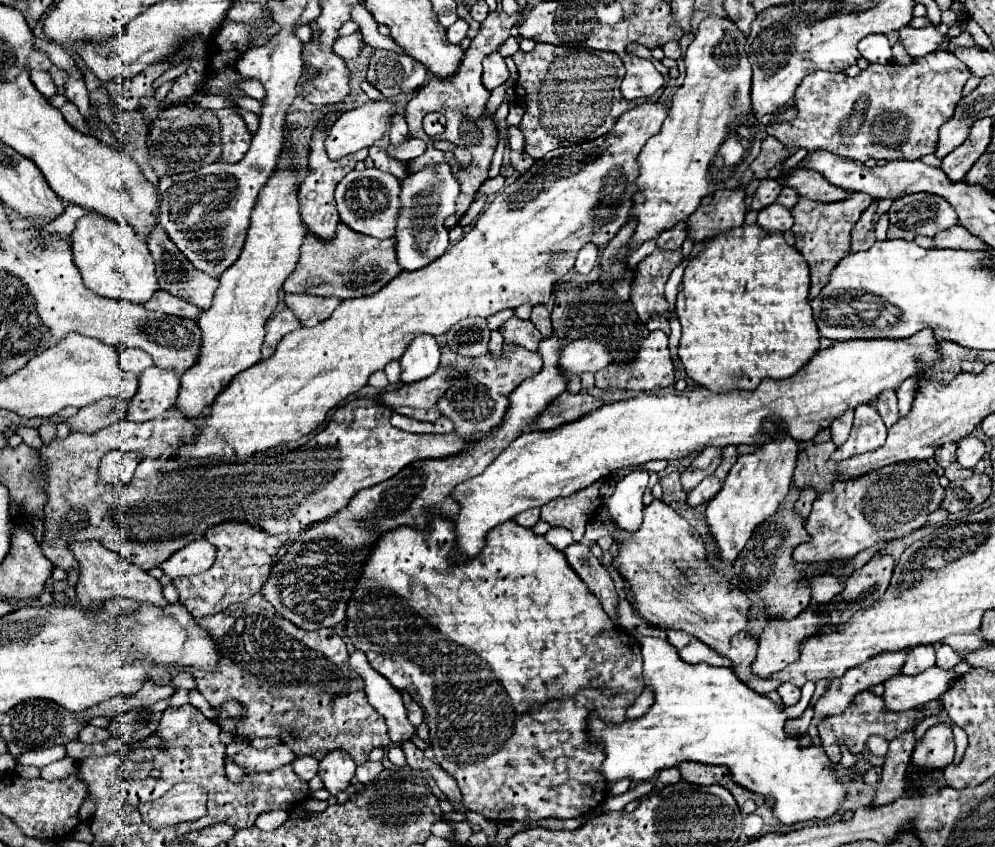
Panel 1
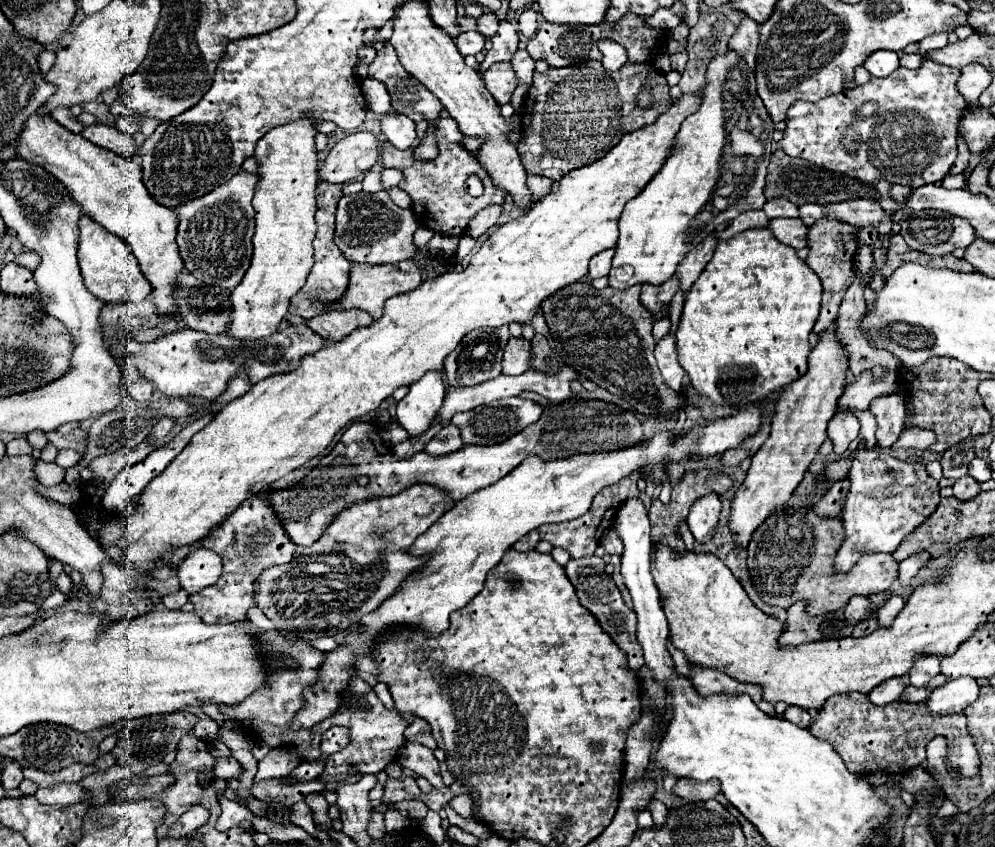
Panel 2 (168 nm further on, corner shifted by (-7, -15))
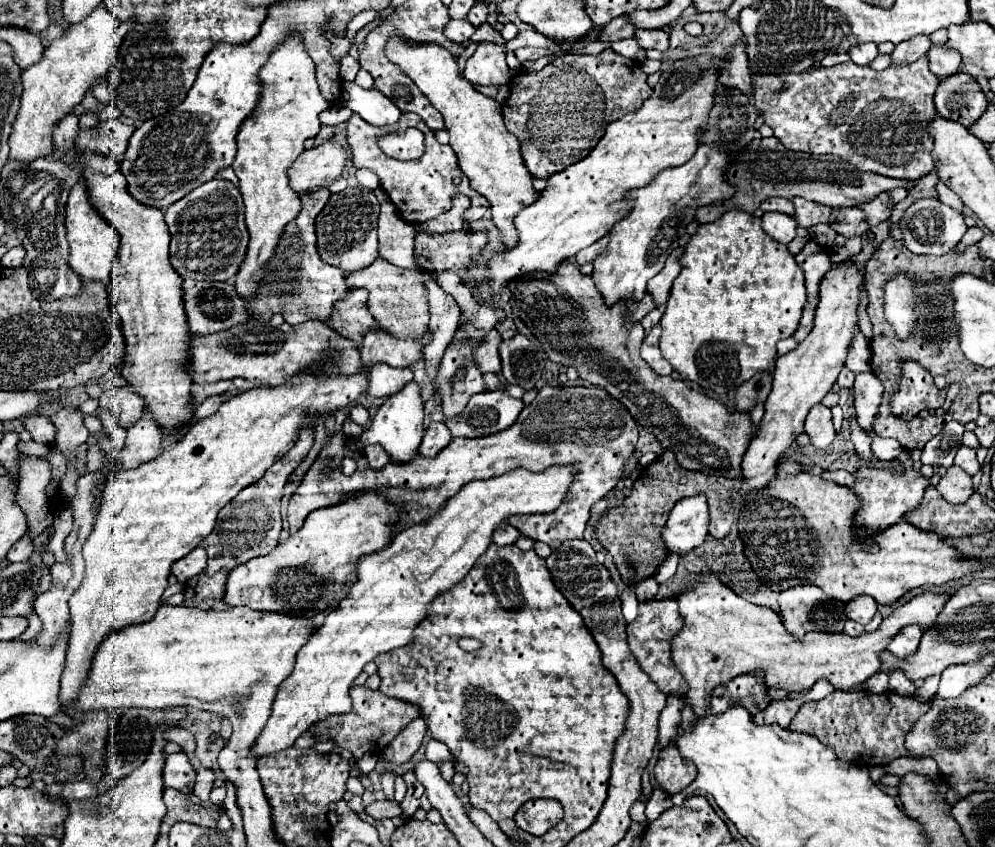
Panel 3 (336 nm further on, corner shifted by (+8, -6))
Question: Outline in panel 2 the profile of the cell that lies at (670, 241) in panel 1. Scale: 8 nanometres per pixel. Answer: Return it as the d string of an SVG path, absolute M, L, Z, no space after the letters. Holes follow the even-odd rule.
M674 274L672 278L668 278L664 284L654 286L654 284L642 284L642 294L640 300L642 304L652 310L652 308L662 308L664 304L670 304L672 296L676 294L676 290L680 288L680 280Z

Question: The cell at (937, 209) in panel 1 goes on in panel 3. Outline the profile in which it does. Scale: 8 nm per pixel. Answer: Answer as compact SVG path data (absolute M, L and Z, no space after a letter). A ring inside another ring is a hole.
M917 199L901 217L899 227L905 233L905 245L915 255L945 255L949 253L965 235L967 225L963 213L943 205L939 199Z

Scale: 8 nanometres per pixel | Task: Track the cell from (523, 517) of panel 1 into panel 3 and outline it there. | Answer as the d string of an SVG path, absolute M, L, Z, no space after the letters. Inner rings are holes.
M501 523L501 525L493 531L493 543L497 543L497 545L511 545L511 543L517 541L519 535L521 535L521 533L519 533L515 527L511 527L509 523Z

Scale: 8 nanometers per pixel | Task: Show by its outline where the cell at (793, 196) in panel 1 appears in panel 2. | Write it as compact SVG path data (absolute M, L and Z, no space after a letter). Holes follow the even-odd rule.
M804 204L804 206L800 206L798 210L800 210L800 220L802 220L806 226L810 226L812 222L816 222L816 220L820 220L820 218L824 216L822 206L818 206L818 204Z

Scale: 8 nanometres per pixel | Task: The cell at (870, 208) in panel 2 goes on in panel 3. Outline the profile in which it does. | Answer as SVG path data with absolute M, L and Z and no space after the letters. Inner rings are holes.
M887 193L887 195L879 195L877 199L873 199L873 203L867 203L861 209L867 213L869 225L879 225L883 221L889 221L891 211L893 211L893 203L891 203L891 197Z

